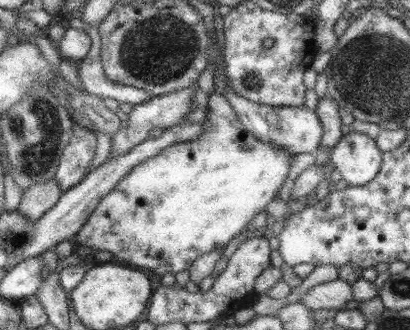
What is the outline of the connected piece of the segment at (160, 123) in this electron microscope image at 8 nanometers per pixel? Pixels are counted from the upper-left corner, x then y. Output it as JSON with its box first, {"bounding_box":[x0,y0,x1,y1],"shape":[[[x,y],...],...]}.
{"bounding_box":[107,83,197,160],"shape":[[[193,83],[191,87],[150,97],[150,99],[145,102],[133,105],[132,110],[128,114],[129,118],[126,120],[127,126],[125,126],[125,128],[119,128],[119,130],[111,136],[111,149],[109,150],[107,160],[115,156],[124,156],[129,150],[133,149],[133,146],[147,140],[149,138],[149,130],[151,129],[165,129],[169,126],[182,123],[182,117],[193,110],[190,100],[193,92],[195,92],[195,88],[197,88],[197,84]]]}

